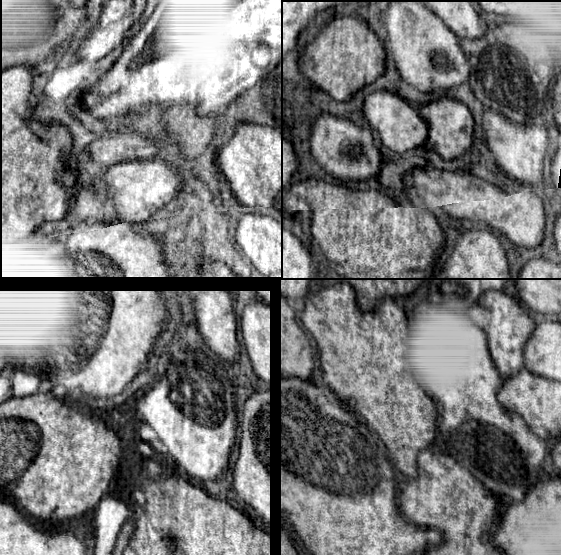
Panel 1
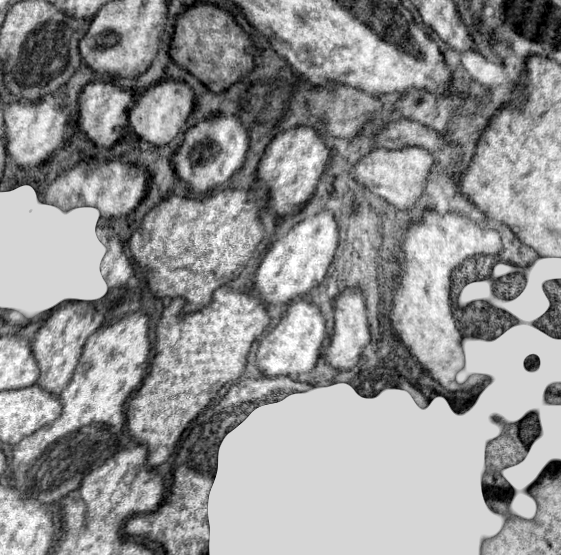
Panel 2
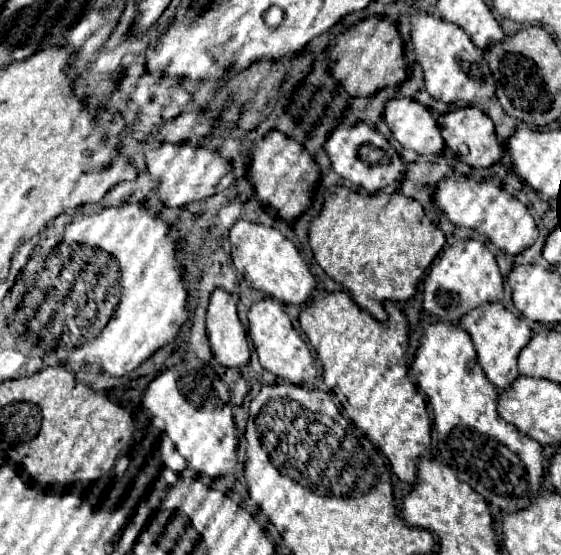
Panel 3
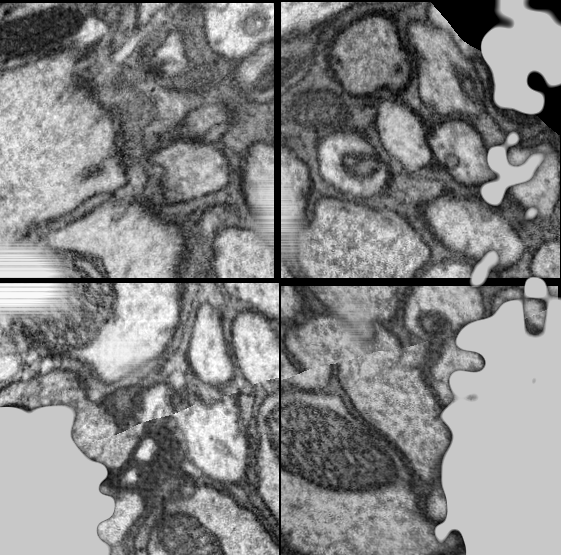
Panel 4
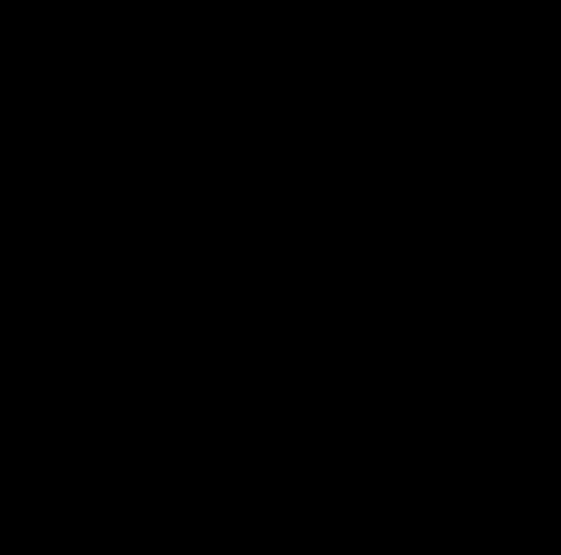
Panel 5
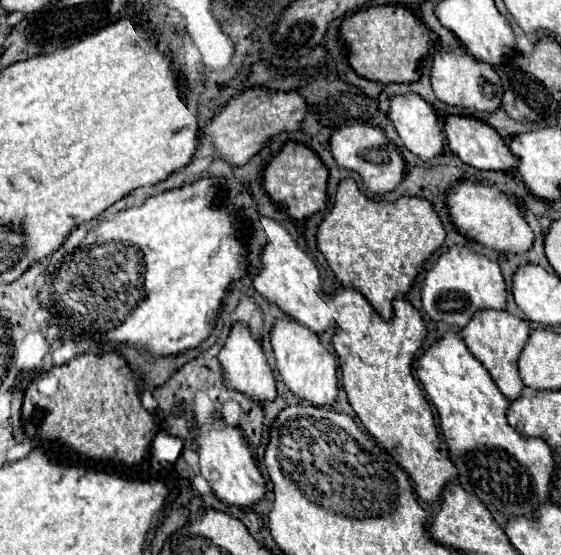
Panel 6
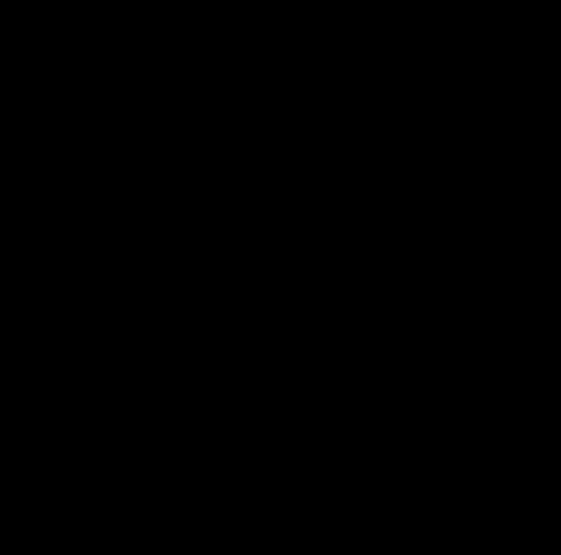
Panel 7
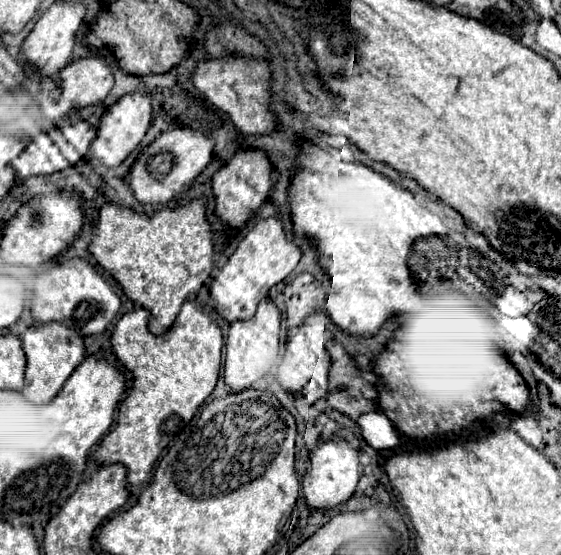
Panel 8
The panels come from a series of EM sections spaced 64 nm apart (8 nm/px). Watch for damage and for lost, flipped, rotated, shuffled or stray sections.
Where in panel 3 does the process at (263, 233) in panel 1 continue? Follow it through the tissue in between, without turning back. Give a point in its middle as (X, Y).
(269, 262)

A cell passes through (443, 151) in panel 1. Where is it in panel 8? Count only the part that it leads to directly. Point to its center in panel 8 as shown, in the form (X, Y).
(46, 153)

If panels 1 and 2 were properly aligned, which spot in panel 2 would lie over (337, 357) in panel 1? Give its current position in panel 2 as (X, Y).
(235, 350)

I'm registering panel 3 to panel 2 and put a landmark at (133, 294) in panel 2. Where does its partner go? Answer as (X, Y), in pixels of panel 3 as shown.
(428, 293)

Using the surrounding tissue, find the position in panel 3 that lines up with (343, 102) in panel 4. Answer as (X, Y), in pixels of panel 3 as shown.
(354, 102)

